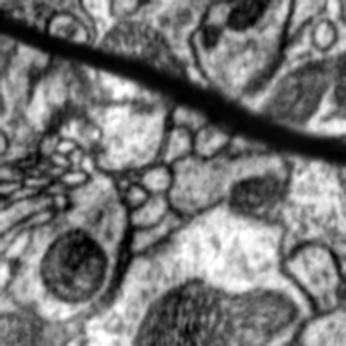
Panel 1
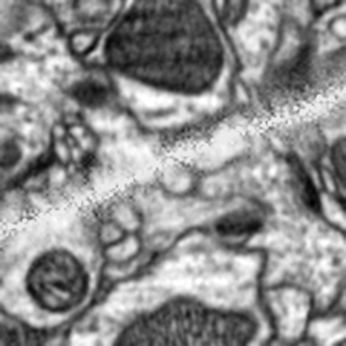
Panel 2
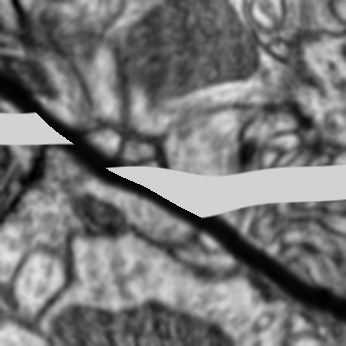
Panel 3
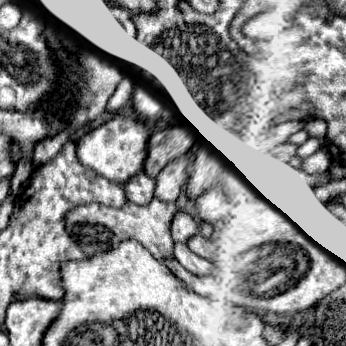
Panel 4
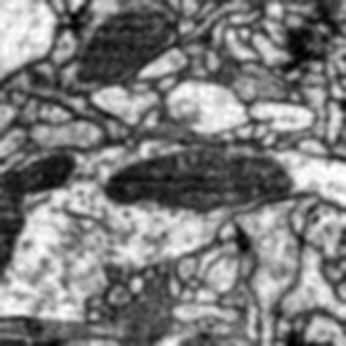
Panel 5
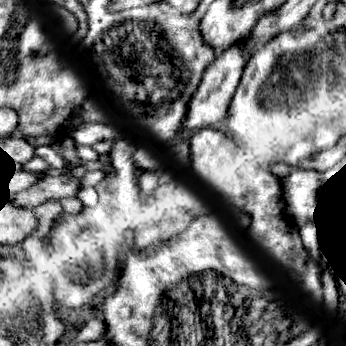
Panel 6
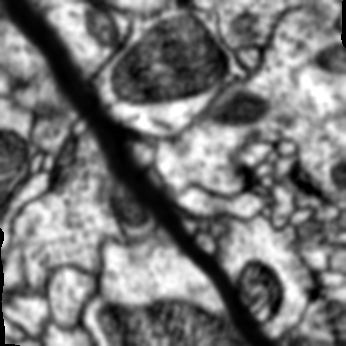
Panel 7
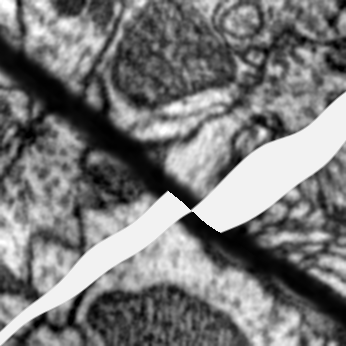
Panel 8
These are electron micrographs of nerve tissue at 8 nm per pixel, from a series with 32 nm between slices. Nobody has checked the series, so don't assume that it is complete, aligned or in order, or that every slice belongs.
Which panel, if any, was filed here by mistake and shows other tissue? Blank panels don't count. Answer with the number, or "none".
5

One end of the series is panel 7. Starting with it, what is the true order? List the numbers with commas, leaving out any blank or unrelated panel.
7, 2, 4, 8, 1, 3, 6

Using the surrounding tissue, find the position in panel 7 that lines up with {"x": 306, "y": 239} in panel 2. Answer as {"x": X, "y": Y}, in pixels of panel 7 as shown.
{"x": 63, "y": 211}

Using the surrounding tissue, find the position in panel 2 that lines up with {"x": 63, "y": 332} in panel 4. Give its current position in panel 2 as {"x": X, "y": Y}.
{"x": 258, "y": 315}

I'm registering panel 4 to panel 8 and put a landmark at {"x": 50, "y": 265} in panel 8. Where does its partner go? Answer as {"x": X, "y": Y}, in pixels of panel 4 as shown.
{"x": 25, "y": 310}

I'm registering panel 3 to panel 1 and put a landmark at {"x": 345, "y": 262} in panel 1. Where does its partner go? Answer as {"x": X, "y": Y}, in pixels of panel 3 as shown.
{"x": 8, "y": 274}

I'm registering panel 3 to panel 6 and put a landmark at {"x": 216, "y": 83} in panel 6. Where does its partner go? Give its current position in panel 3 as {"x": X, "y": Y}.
{"x": 101, "y": 66}

